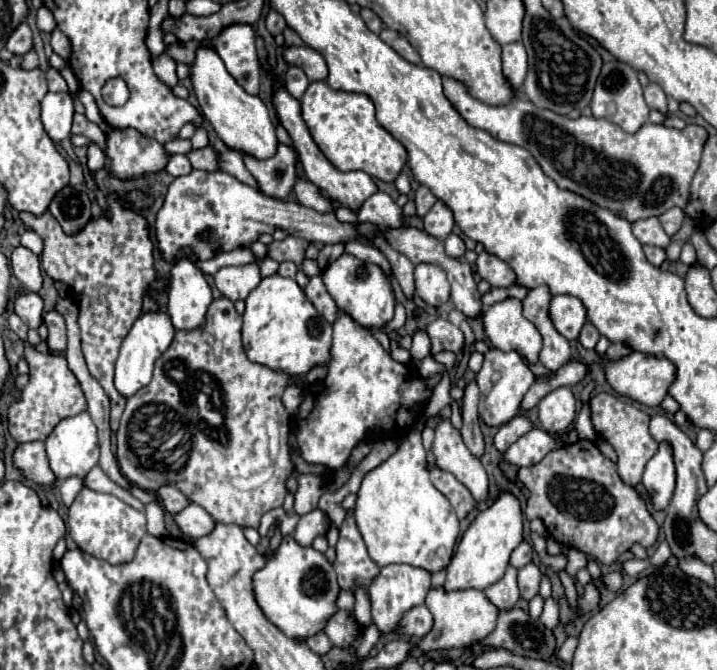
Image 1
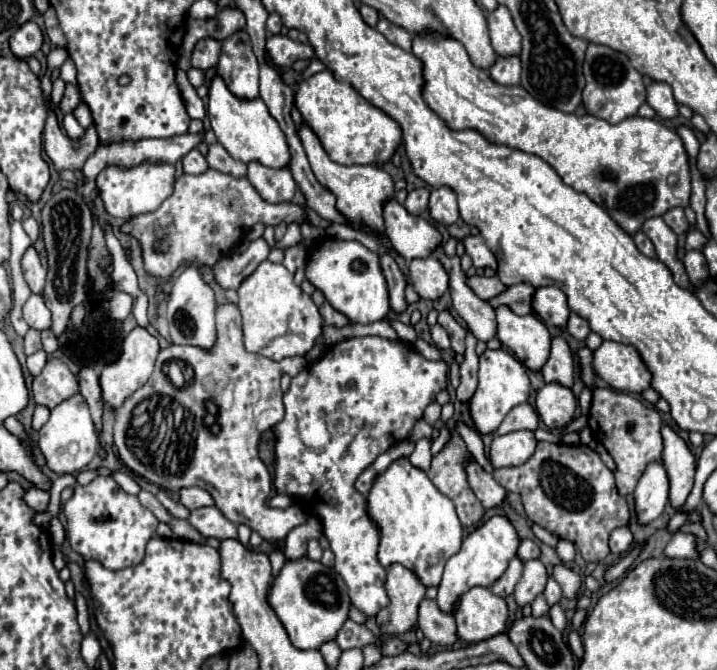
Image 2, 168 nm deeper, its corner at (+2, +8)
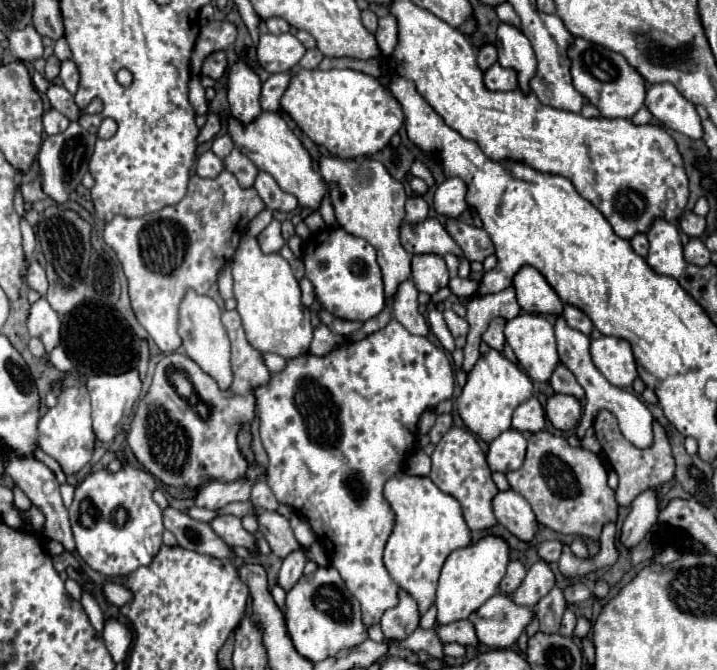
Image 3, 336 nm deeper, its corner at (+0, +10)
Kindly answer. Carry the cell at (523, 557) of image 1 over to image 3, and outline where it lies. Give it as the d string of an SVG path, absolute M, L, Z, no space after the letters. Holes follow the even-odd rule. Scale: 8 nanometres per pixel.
M551 540L551 542L543 542L537 546L537 552L539 556L545 560L545 562L557 562L559 560L559 554L561 554L561 542L559 540Z

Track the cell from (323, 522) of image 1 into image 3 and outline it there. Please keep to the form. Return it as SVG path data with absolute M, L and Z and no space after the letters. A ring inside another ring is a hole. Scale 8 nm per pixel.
M297 548L293 550L285 560L283 560L283 566L279 570L279 584L289 590L301 576L303 576L303 568L305 568L305 548Z

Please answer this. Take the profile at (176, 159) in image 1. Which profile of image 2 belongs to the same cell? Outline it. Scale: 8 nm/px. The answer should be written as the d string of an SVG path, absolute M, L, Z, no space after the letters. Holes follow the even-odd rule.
M191 150L185 158L183 158L183 170L187 174L203 174L209 170L205 156L199 150Z

